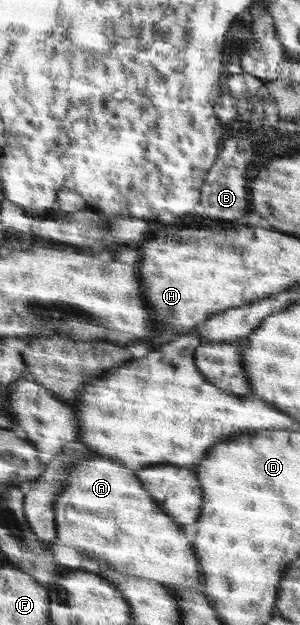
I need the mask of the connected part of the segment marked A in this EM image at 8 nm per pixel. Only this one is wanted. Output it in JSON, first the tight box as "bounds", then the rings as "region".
{"bounds":[53,458,204,591],"region":[[[88,458],[74,462],[63,490],[55,499],[53,516],[57,543],[74,547],[82,556],[97,559],[119,574],[161,582],[172,588],[194,587],[196,591],[204,591],[200,561],[188,527],[180,525],[153,500],[137,477],[137,470],[128,469],[110,458]]]}

